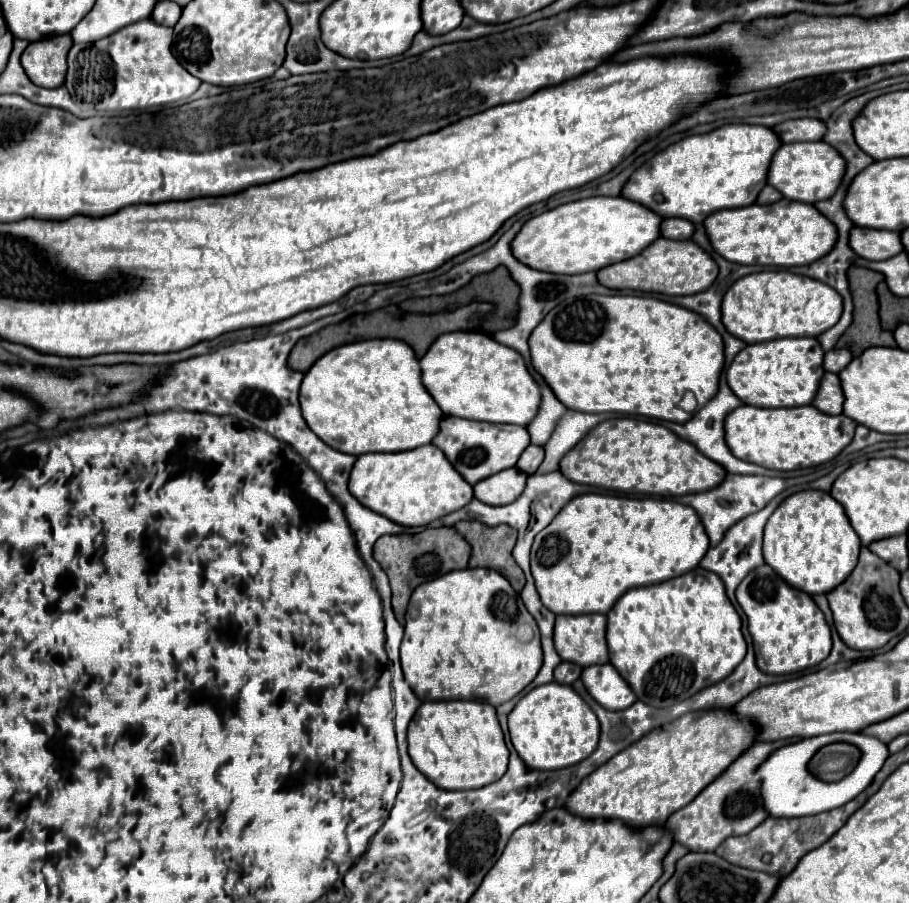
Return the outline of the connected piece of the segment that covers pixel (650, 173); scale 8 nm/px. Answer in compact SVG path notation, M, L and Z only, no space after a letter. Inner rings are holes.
M725 124L713 132L683 138L645 162L623 188L623 196L639 202L663 218L687 218L701 224L709 214L725 208L751 206L767 186L769 164L781 142L767 126Z

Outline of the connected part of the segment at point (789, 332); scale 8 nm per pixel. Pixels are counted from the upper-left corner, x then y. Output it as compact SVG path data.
M765 270L739 278L723 298L723 324L747 344L767 342L785 336L819 336L841 318L843 302L837 290L825 282L787 270Z

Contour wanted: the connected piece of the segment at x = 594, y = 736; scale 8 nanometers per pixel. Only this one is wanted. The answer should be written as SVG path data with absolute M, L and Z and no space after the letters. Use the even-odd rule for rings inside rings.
M557 682L527 692L509 714L509 736L519 758L533 770L559 770L591 756L599 742L599 720L589 704L571 688Z

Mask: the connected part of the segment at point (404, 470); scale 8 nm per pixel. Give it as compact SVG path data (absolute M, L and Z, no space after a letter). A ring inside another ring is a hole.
M433 444L407 452L359 456L351 470L349 490L361 504L401 526L429 524L473 500L473 486L469 486L453 466L449 466L445 454L441 454Z

